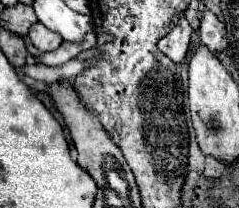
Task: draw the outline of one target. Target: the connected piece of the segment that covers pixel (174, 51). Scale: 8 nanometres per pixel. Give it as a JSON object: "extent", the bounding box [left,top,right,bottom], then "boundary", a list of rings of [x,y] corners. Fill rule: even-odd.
{"extent":[159,16,191,62],"boundary":[[[185,16],[179,18],[177,26],[173,26],[173,30],[159,40],[159,50],[163,54],[167,54],[173,62],[181,62],[187,54],[187,48],[189,48],[189,40],[191,40],[191,26],[189,22],[185,20]]]}

